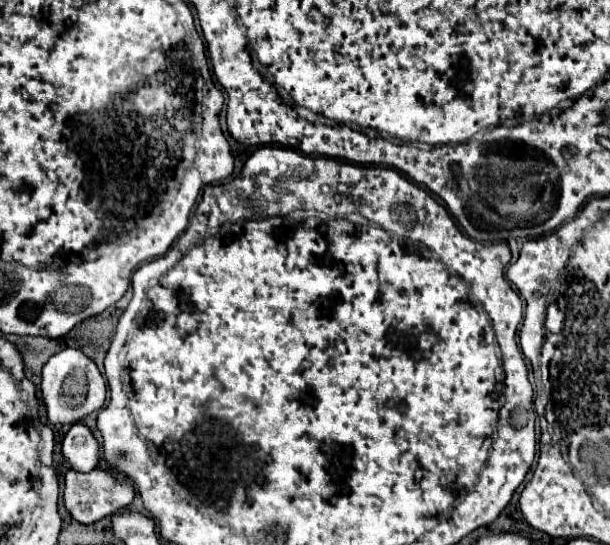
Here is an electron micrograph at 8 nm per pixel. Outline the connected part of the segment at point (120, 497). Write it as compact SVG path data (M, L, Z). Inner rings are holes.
M95 468L87 474L69 470L65 474L65 490L63 490L65 508L81 524L95 524L95 522L103 520L105 516L113 516L113 514L125 510L133 502L133 496L135 496L133 484L129 480L117 480L117 476L111 474L109 470Z

